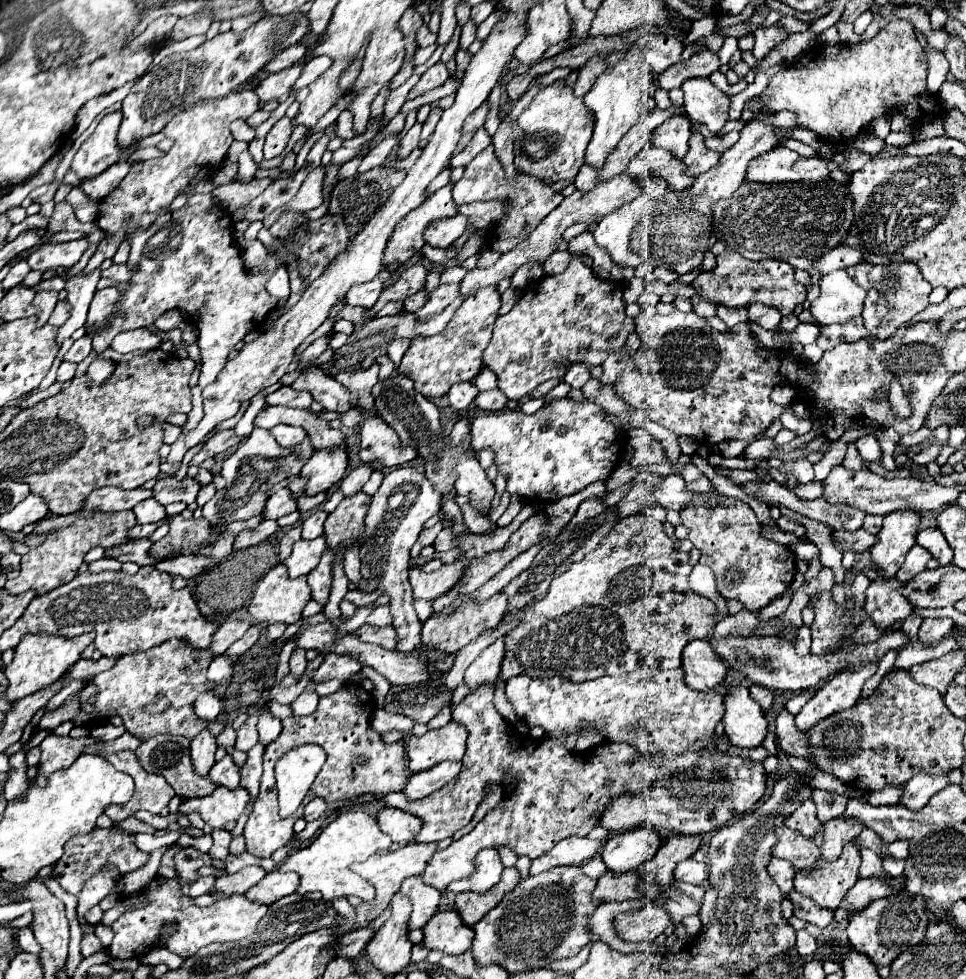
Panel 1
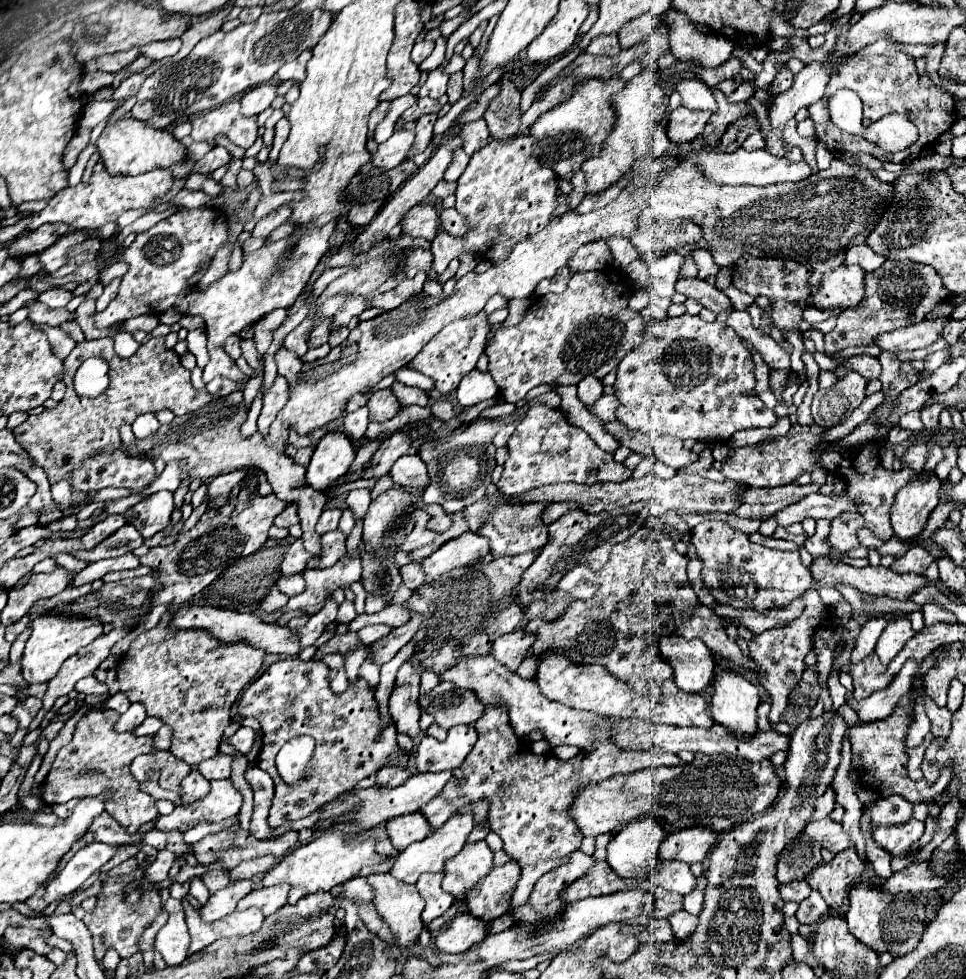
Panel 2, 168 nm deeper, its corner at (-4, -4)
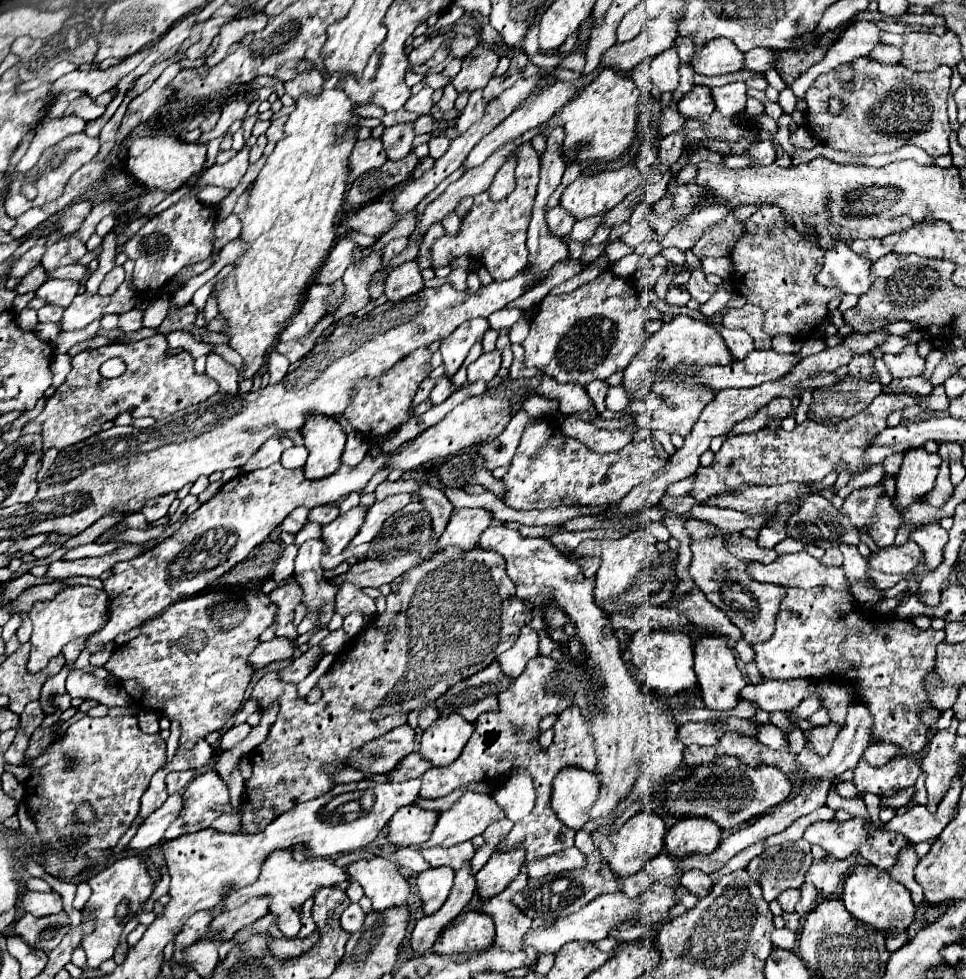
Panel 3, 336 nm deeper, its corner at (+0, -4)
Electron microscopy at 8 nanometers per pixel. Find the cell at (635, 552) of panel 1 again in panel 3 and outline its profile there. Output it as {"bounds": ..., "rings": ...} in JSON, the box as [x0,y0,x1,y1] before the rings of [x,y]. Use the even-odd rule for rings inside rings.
{"bounds":[576,529,660,613],"rings":[[[636,529],[636,531],[632,531],[626,537],[616,539],[616,541],[614,539],[604,539],[604,541],[588,539],[588,541],[582,541],[576,547],[576,553],[582,555],[582,557],[598,555],[602,559],[600,569],[596,573],[596,601],[600,601],[600,605],[602,605],[602,609],[606,613],[622,609],[622,605],[616,603],[618,595],[634,585],[634,579],[636,579],[638,571],[642,571],[642,569],[646,569],[650,565],[658,565],[660,563],[660,559],[658,559],[660,553],[656,549],[656,539],[646,529]]]}

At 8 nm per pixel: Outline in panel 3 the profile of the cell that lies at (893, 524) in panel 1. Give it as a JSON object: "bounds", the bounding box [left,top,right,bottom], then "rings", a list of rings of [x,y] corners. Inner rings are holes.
{"bounds":[894,449,940,511],"rings":[[[912,449],[912,453],[904,453],[904,463],[896,475],[894,507],[898,511],[922,501],[922,495],[932,491],[940,463],[940,455],[928,453],[926,449]]]}

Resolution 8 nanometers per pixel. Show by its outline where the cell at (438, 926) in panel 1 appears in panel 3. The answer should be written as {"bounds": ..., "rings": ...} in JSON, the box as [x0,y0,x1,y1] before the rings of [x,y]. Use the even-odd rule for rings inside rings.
{"bounds":[432,913,494,955],"rings":[[[460,913],[432,947],[438,955],[466,955],[486,951],[494,943],[494,923],[486,913]]]}

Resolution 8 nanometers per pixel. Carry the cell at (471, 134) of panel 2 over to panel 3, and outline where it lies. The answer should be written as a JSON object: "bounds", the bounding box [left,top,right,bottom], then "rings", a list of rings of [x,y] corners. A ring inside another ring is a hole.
{"bounds":[456,89,486,133],"rings":[[[482,89],[472,91],[470,99],[468,99],[468,105],[464,107],[464,111],[460,113],[460,117],[456,121],[458,133],[464,133],[474,121],[478,121],[484,115],[484,107],[486,107],[486,103],[482,101]]]}

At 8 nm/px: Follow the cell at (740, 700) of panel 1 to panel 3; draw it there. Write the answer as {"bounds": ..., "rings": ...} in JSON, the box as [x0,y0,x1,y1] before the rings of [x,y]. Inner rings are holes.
{"bounds":[694,637,746,711],"rings":[[[716,637],[698,639],[694,643],[694,671],[696,671],[696,679],[698,679],[702,699],[704,699],[708,709],[728,711],[728,709],[732,709],[740,703],[740,699],[736,695],[746,683],[742,679],[742,673],[736,667],[734,651],[728,647],[726,639],[716,639]]]}

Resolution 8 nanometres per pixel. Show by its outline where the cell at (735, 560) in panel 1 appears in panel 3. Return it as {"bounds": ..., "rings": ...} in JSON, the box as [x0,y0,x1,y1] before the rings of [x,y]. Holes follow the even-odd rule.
{"bounds":[690,537,784,645],"rings":[[[722,537],[692,541],[692,553],[694,557],[690,565],[690,577],[694,585],[700,587],[700,591],[706,595],[706,599],[726,613],[726,617],[740,629],[740,633],[744,633],[744,641],[750,645],[768,641],[774,633],[774,621],[778,615],[780,599],[784,597],[784,587],[758,583],[748,577],[746,561],[732,557]]]}

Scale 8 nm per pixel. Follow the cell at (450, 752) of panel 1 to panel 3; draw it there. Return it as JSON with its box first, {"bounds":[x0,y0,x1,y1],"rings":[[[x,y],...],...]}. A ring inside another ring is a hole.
{"bounds":[420,715,474,767],"rings":[[[460,715],[438,717],[422,735],[420,753],[436,767],[450,765],[468,743],[474,733],[474,725],[464,721]]]}

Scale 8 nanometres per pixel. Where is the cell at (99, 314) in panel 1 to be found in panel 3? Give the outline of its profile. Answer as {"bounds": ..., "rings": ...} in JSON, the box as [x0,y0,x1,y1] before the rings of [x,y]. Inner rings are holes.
{"bounds":[98,267,126,297],"rings":[[[114,267],[114,269],[104,277],[104,281],[100,283],[100,291],[98,291],[98,295],[102,295],[102,297],[112,295],[124,279],[126,279],[124,269],[122,269],[122,267]]]}

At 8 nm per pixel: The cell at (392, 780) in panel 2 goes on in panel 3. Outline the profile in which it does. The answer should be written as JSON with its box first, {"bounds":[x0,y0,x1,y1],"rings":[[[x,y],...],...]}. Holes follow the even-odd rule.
{"bounds":[386,753,432,781],"rings":[[[412,753],[408,757],[404,757],[404,761],[400,761],[400,769],[394,769],[386,774],[391,781],[408,781],[408,779],[416,779],[422,777],[422,773],[432,767],[428,765],[428,761],[420,755],[420,753]]]}

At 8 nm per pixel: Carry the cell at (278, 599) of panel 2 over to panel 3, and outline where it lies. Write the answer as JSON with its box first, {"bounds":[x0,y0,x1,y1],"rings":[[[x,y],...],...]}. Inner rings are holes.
{"bounds":[274,545,298,579],"rings":[[[288,545],[288,547],[284,549],[282,557],[278,559],[276,571],[274,571],[274,579],[284,579],[284,577],[290,577],[290,575],[292,575],[294,559],[296,559],[296,549],[298,549],[298,545]]]}

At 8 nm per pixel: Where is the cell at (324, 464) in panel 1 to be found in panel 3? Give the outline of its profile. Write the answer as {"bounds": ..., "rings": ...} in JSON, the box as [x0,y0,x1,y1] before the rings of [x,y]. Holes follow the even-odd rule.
{"bounds":[300,417,346,479],"rings":[[[312,417],[304,429],[300,429],[304,445],[310,455],[304,465],[308,479],[322,479],[332,475],[340,467],[340,457],[346,443],[346,433],[334,417]]]}

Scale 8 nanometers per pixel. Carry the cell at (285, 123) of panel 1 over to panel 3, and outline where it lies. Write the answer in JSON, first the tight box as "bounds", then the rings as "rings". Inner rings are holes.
{"bounds":[266,115,288,143],"rings":[[[284,115],[284,117],[276,117],[276,119],[272,121],[272,125],[270,125],[270,127],[268,127],[268,131],[266,131],[266,137],[268,137],[268,141],[270,141],[270,143],[278,143],[278,141],[282,139],[286,119],[288,119],[288,117]]]}

